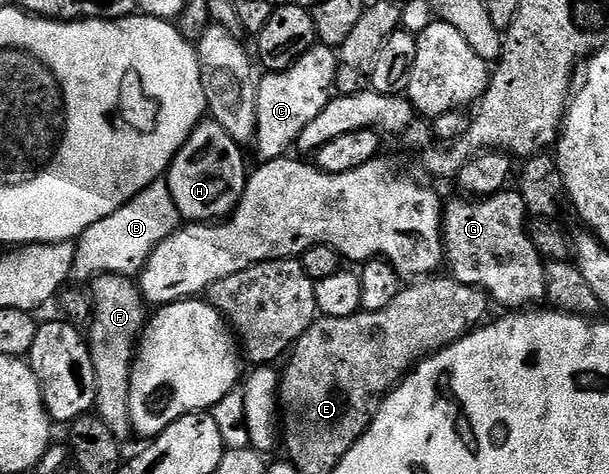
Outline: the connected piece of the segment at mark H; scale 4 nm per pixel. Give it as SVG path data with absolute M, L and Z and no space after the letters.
M215 121L201 122L166 172L170 195L174 197L181 220L192 223L223 221L240 206L250 174L250 167L244 164L244 151L222 125Z

